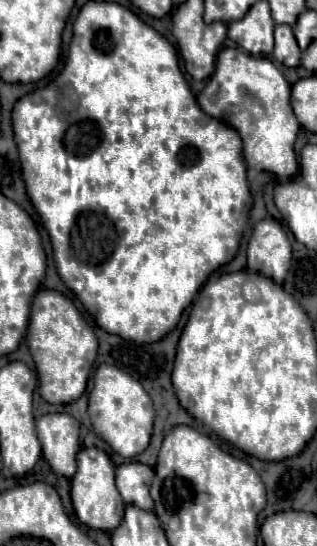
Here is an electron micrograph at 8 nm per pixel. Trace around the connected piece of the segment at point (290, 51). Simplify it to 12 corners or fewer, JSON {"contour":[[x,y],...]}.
{"contour":[[275,26],[273,58],[301,64],[301,50],[289,26]]}

